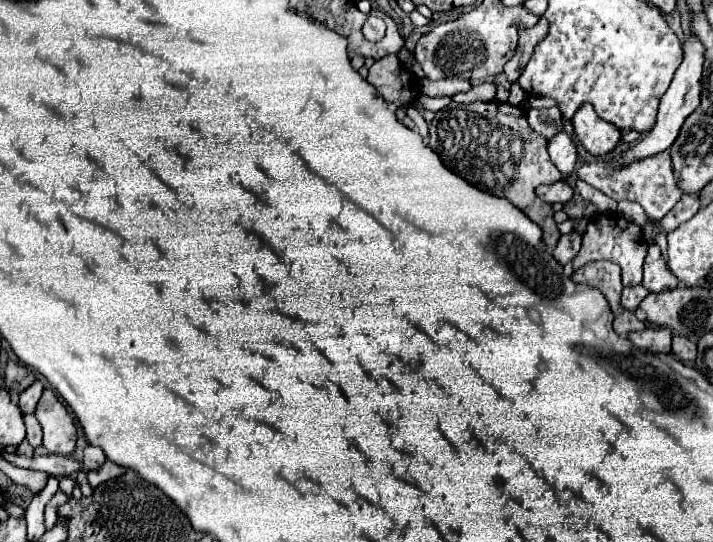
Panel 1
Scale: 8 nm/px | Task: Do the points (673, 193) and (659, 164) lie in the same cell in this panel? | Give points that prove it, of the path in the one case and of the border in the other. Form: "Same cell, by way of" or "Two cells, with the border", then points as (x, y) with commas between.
Same cell, by way of (669, 186), (664, 169)

